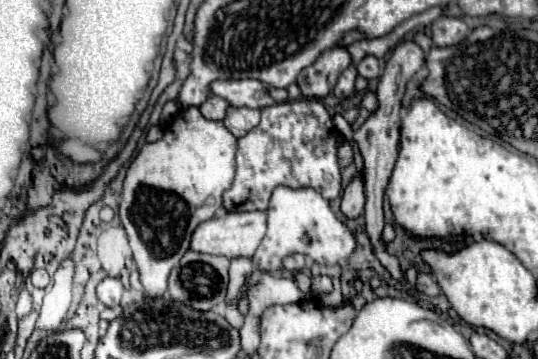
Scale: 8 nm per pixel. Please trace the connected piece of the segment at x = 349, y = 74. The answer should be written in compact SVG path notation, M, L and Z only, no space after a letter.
M350 65L348 69L342 71L342 75L340 75L340 79L338 79L336 87L334 87L334 95L338 99L346 99L348 95L354 93L354 79L356 79L356 75L358 75L358 71L356 71L354 65Z

